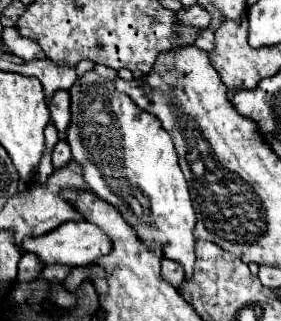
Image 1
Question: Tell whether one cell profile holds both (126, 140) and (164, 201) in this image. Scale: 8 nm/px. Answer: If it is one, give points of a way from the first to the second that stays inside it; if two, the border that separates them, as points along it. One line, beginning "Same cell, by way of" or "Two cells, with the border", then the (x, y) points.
Same cell, by way of (147, 170)

